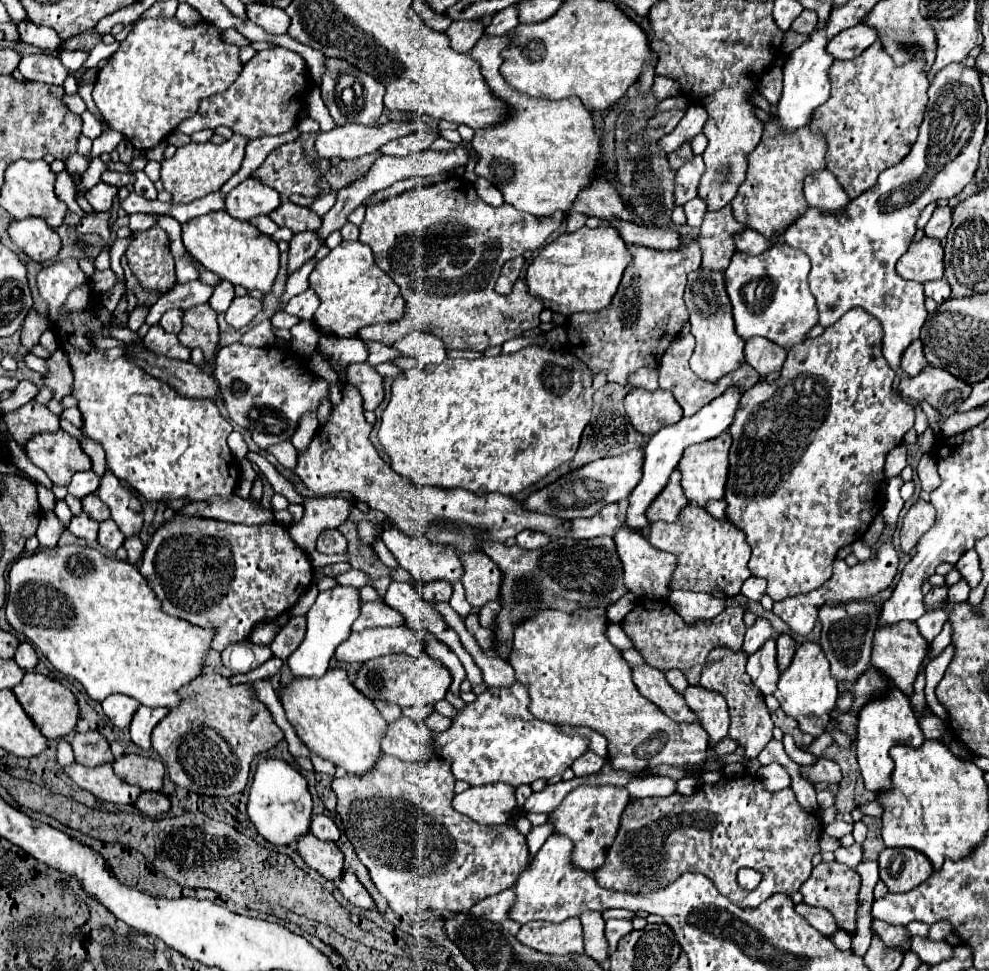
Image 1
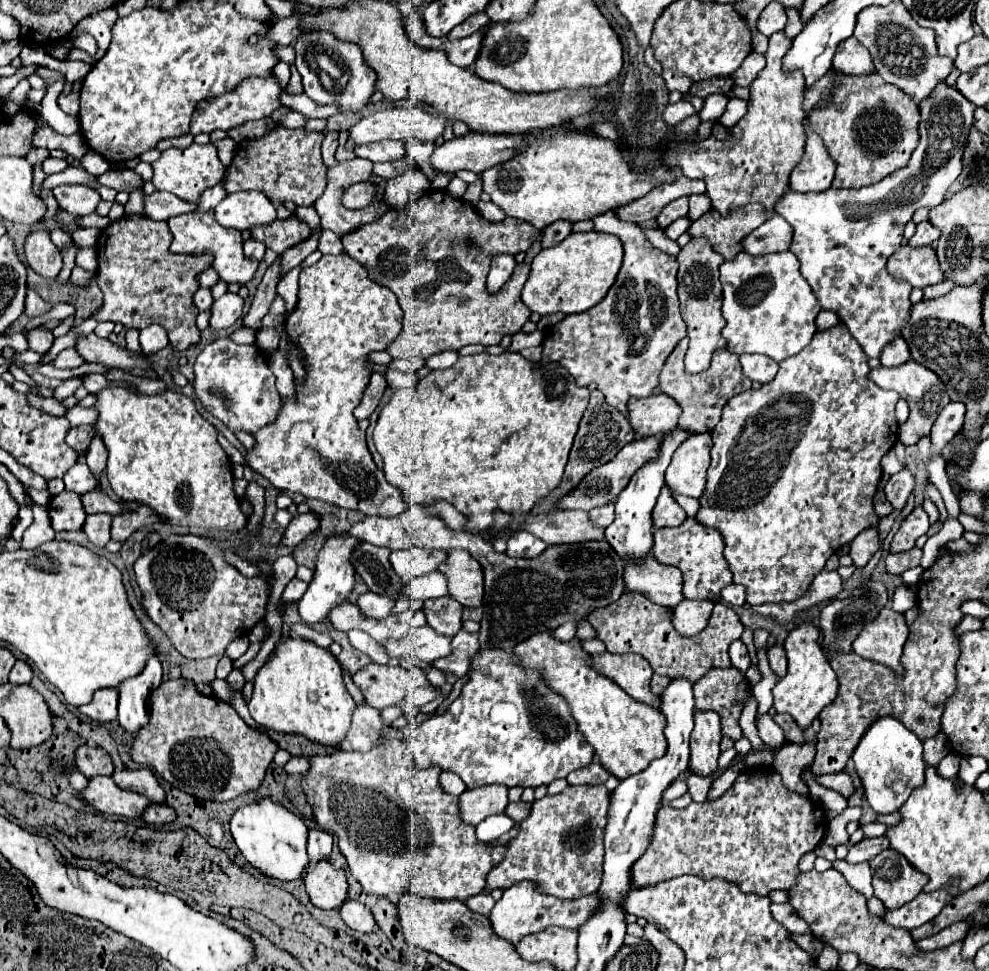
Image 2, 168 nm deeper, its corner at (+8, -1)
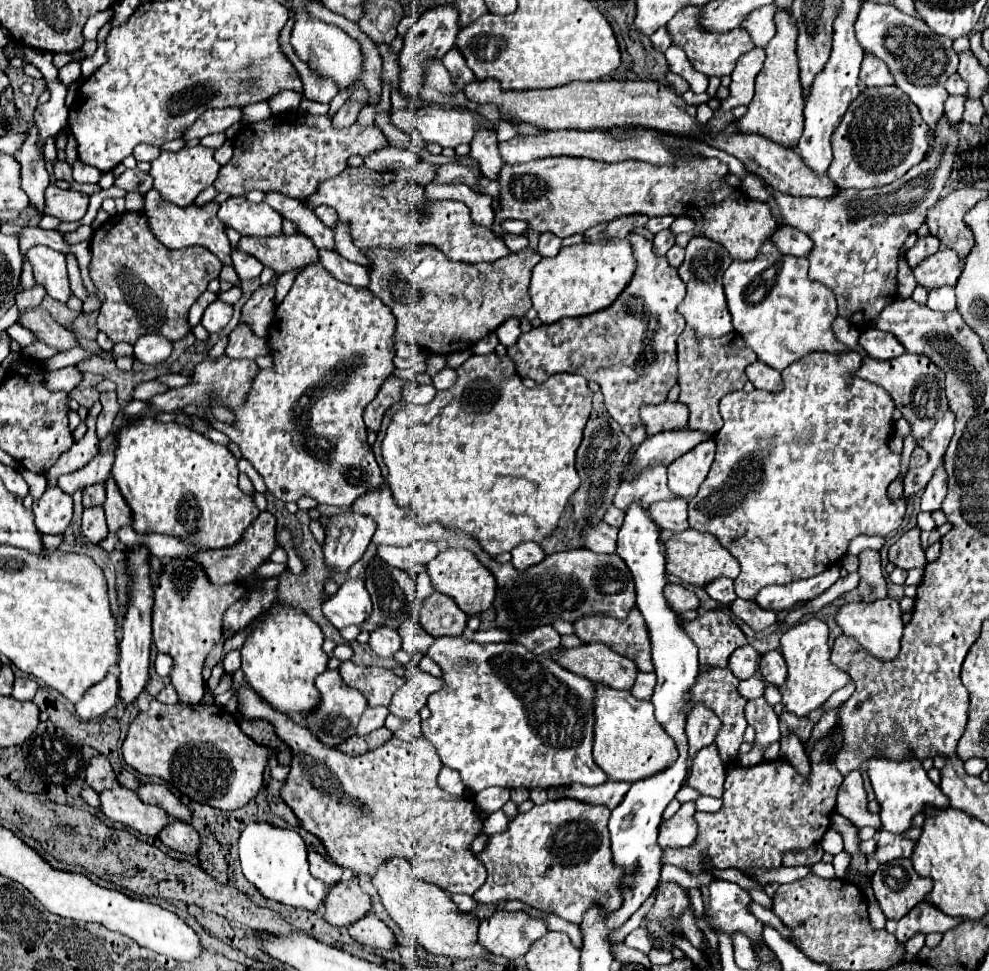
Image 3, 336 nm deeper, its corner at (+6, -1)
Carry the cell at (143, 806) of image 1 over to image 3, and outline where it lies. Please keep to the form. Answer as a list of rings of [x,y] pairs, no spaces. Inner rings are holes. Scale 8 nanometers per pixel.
[[[175,820],[173,824],[169,824],[159,834],[159,840],[165,846],[169,846],[169,848],[181,852],[181,854],[191,854],[191,856],[195,856],[199,852],[199,846],[201,846],[201,838],[193,830],[193,826],[185,824],[185,822],[179,822],[179,820]]]

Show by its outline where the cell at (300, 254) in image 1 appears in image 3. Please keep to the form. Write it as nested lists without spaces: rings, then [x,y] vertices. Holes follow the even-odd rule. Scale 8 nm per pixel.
[[[237,326],[229,334],[229,342],[225,348],[225,354],[231,358],[257,358],[257,356],[271,356],[271,350],[267,348],[265,338],[255,336],[249,326]]]

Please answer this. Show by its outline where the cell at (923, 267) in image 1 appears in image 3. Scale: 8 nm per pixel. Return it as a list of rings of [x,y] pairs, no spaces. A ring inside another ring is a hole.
[[[939,250],[935,256],[929,256],[925,264],[919,264],[919,268],[913,270],[917,284],[933,290],[941,286],[955,286],[961,276],[961,260],[951,250]]]

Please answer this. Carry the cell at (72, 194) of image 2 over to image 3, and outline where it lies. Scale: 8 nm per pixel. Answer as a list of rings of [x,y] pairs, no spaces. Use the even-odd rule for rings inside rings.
[[[49,184],[45,190],[45,214],[51,214],[63,222],[77,222],[85,216],[89,196],[75,190],[61,190]]]

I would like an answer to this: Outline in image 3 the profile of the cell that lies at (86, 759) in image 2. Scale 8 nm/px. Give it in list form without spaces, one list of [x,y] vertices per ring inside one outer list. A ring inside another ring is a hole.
[[[95,756],[91,760],[91,764],[87,768],[87,784],[93,790],[97,790],[97,794],[117,786],[117,778],[115,778],[115,772],[113,772],[107,756]]]

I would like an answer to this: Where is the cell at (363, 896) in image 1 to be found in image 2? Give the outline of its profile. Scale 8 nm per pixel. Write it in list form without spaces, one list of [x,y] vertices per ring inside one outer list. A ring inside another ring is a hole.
[[[347,898],[347,900],[341,904],[339,912],[341,912],[341,918],[345,920],[345,924],[347,924],[349,928],[353,928],[353,930],[371,932],[371,930],[375,928],[375,918],[373,918],[373,914],[369,912],[367,906],[363,906],[363,904],[357,902],[357,900]]]

